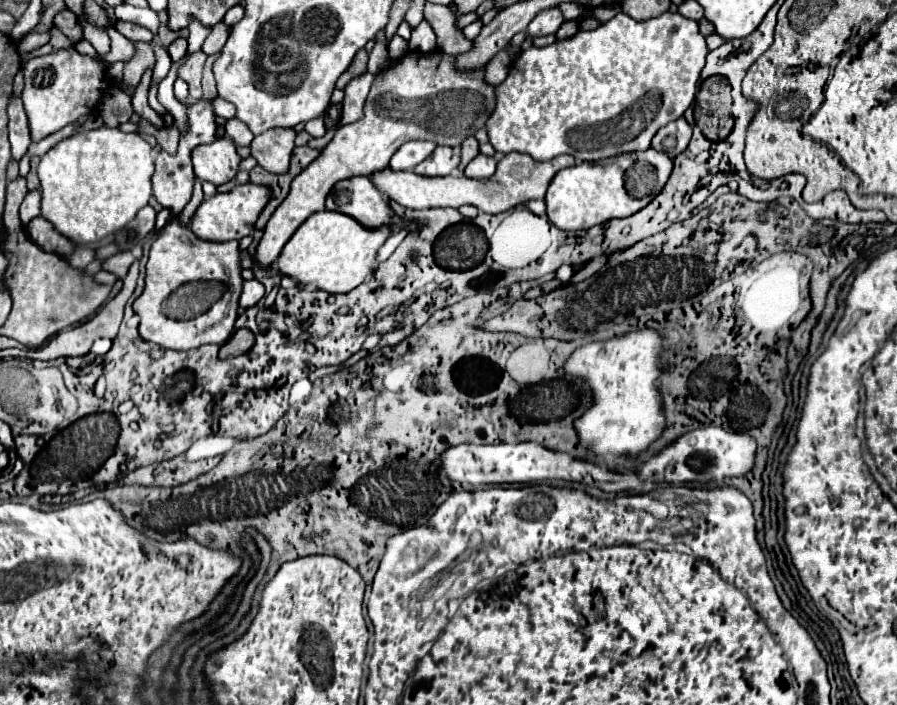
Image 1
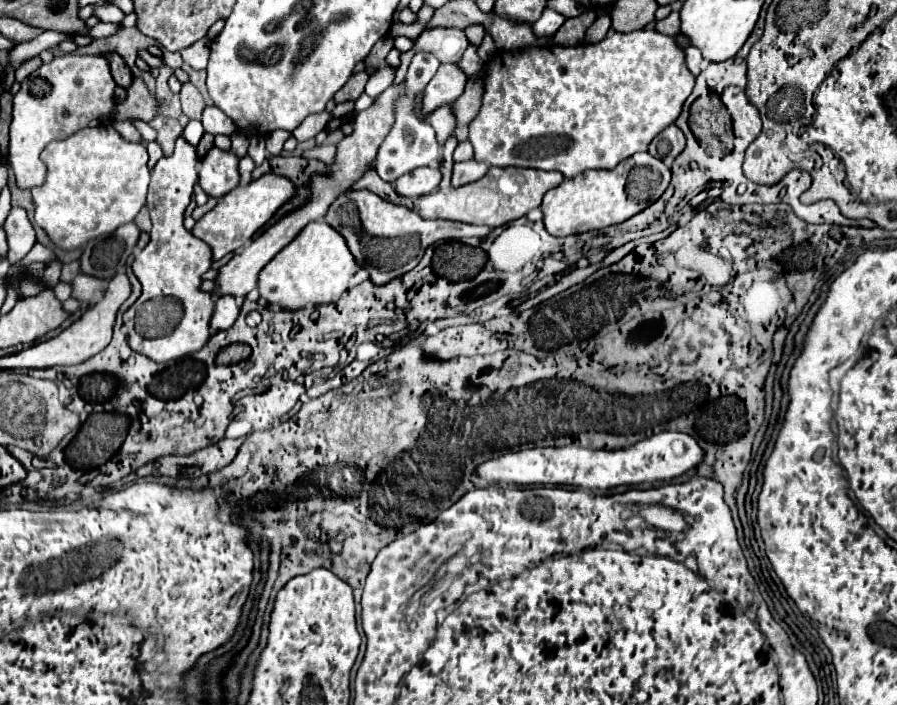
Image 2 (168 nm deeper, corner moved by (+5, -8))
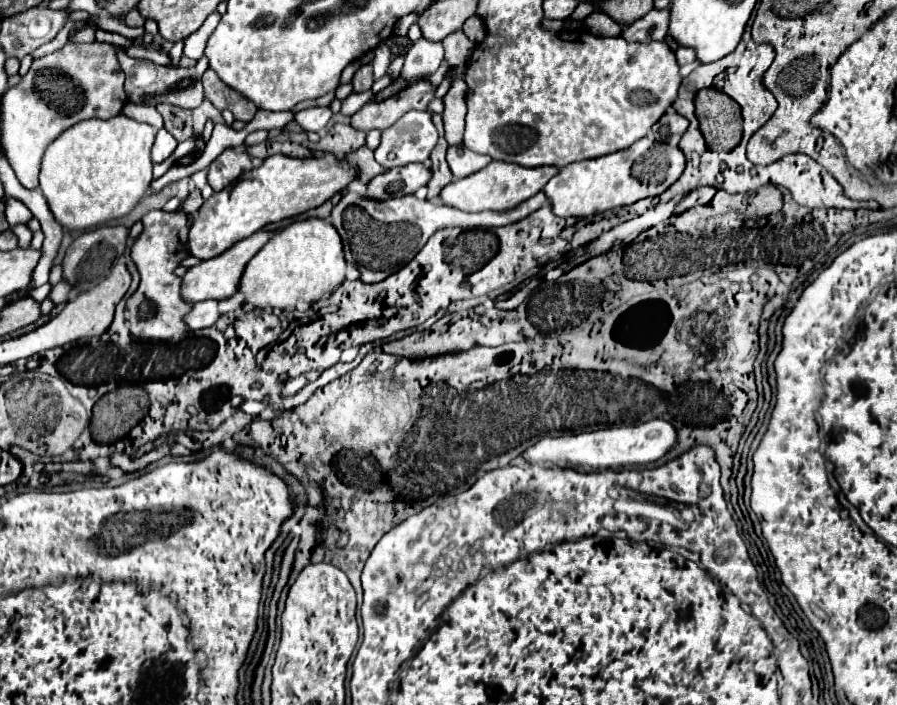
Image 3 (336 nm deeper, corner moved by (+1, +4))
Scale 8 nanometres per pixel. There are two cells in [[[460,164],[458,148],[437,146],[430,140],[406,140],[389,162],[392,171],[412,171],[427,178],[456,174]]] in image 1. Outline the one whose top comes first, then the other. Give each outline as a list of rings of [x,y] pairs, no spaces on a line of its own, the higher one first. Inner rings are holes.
[[[406,140],[399,149],[394,152],[389,162],[392,171],[410,171],[418,163],[433,155],[437,143],[430,140]]]
[[[436,146],[433,155],[427,157],[411,169],[416,175],[427,178],[441,178],[456,174],[460,164],[460,151],[458,148]]]

